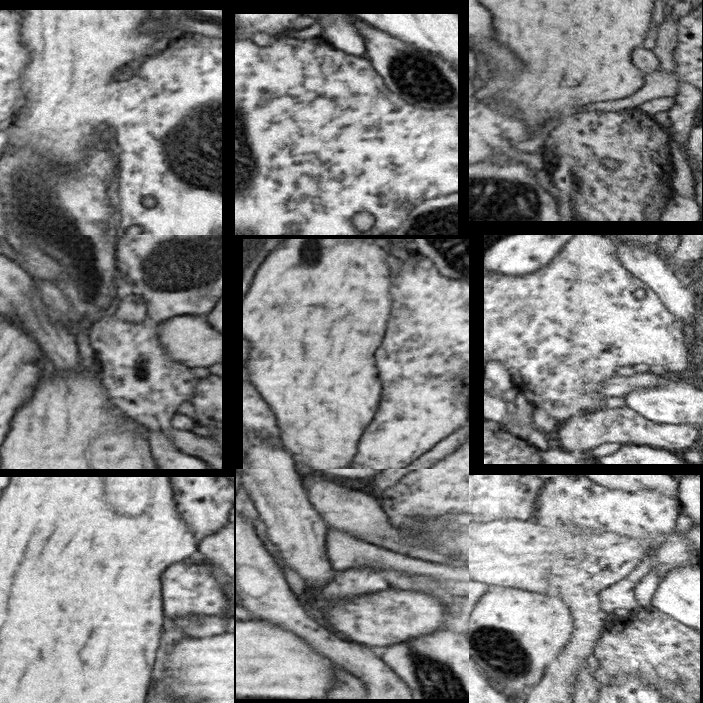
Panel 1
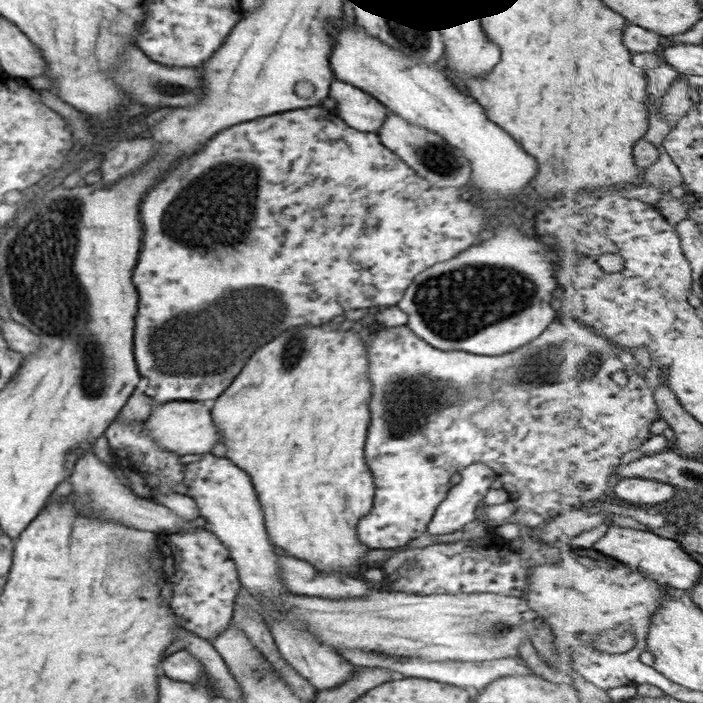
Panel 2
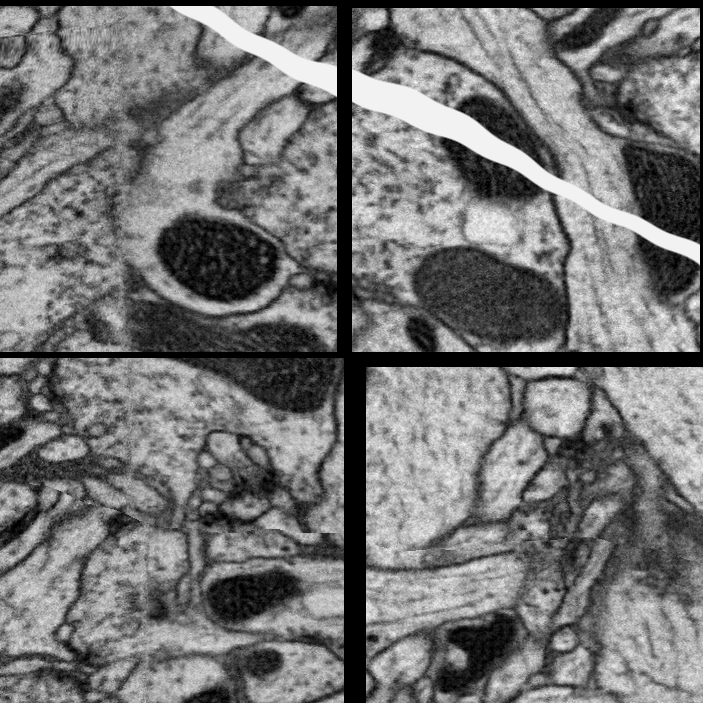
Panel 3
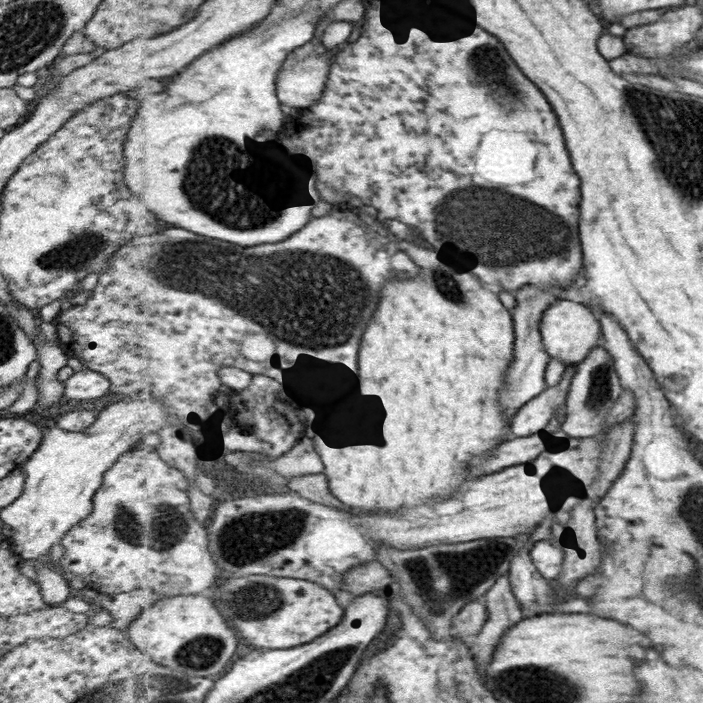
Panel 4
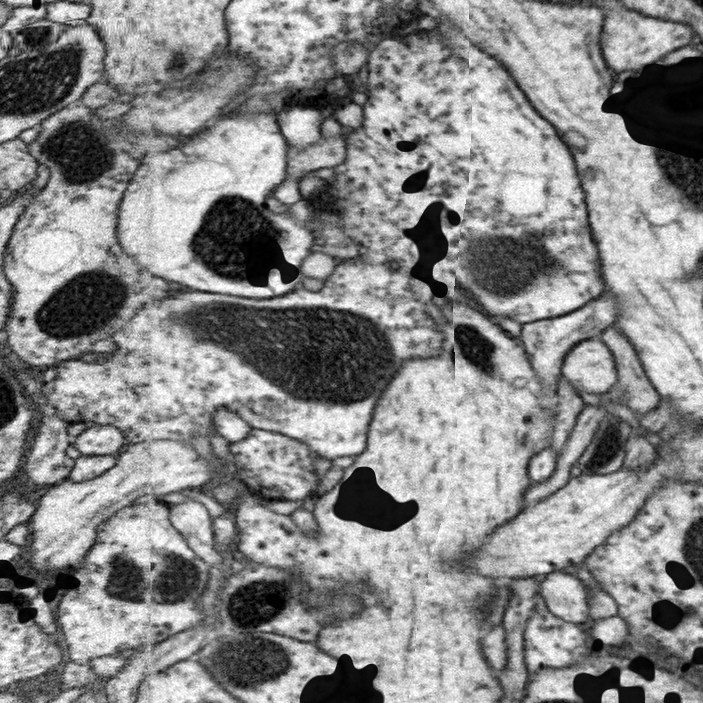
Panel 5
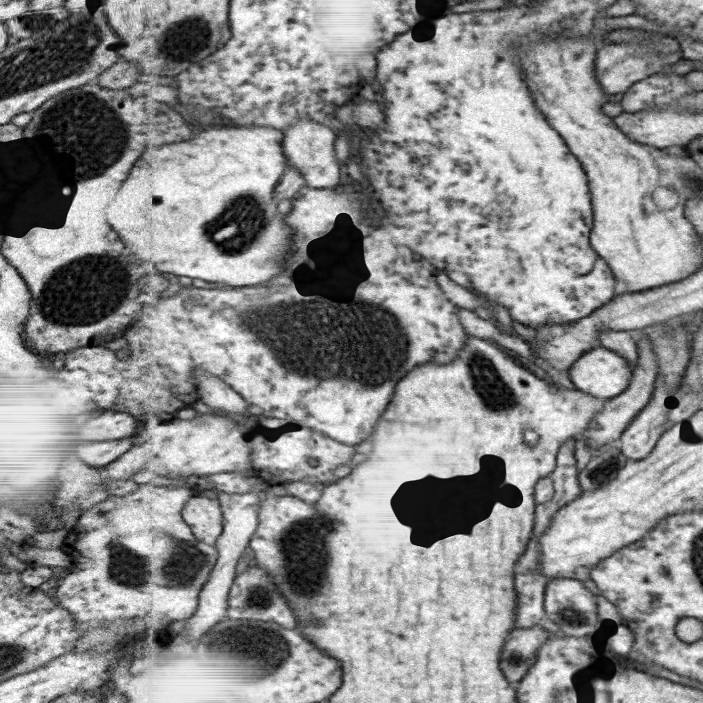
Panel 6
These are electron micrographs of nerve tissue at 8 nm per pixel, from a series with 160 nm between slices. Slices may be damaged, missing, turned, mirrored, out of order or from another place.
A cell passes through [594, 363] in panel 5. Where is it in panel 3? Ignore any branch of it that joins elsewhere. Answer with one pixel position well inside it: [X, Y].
[557, 407]

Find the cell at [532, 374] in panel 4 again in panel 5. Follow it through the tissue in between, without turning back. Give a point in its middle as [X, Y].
[548, 343]

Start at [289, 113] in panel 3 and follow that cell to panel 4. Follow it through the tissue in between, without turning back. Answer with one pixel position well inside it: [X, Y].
[302, 84]

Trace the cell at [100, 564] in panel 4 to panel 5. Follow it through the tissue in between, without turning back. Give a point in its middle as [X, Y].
[141, 581]

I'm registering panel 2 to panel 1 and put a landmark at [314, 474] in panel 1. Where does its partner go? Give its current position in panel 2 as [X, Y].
[318, 563]

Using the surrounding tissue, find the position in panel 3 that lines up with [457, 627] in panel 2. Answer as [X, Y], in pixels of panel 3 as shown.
[256, 593]

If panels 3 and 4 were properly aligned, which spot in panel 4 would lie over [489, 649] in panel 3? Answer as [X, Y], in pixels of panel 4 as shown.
[464, 575]

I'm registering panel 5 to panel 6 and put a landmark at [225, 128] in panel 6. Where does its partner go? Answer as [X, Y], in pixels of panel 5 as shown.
[224, 138]

